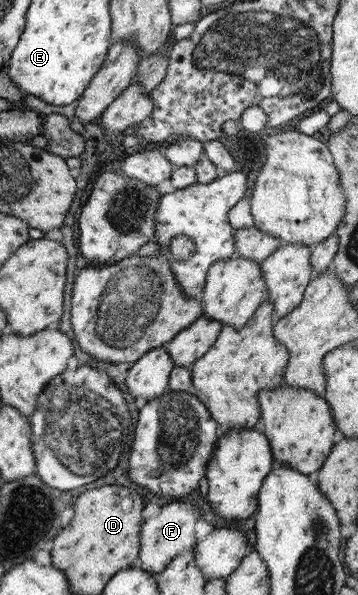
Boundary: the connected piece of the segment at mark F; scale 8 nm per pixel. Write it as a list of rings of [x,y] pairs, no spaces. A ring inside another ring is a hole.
[[[176,499],[162,502],[160,513],[140,526],[138,556],[135,565],[142,571],[157,574],[166,567],[170,560],[173,560],[174,556],[189,552],[199,538],[194,531],[194,525],[198,519],[200,519],[200,511],[192,503]]]

